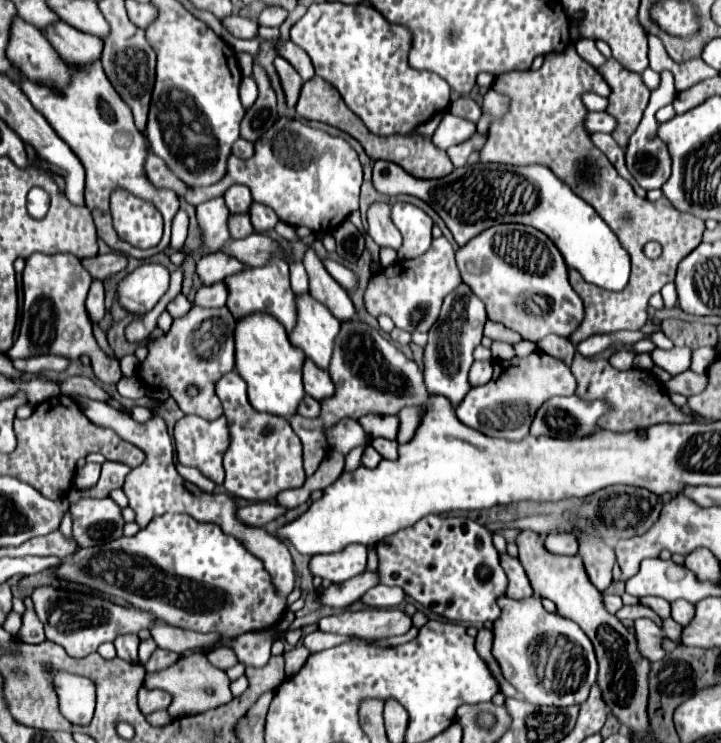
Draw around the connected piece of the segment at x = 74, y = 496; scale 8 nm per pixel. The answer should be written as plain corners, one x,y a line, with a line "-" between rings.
104,462
98,484
92,486
90,490
70,490
68,500
70,502
78,502
80,498
106,498
110,490
120,488
124,484
124,478
126,478
128,472
130,472
130,468
124,466
124,464

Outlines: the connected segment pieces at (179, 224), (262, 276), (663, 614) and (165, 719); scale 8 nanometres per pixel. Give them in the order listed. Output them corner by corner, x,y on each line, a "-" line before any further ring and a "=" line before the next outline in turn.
180,210
174,216
174,220
172,220
172,240
170,240
170,248
180,250
184,246
186,232
188,232
188,214
184,210
=
272,258
260,268
248,268
236,274
230,274
230,278
224,278
224,284
228,288
228,310
234,318
242,318
252,312
268,312
276,316
284,328
290,332
296,324
296,294
290,288
290,274
288,274
288,262
282,258
=
646,596
640,598
640,604
652,608
660,618
668,618
670,616
670,604
664,598
654,598
654,596
=
164,710
148,714
148,716
146,716
146,720
148,720
152,726
166,726
166,724
170,724
170,722
172,722
170,714
168,714
168,712
164,712

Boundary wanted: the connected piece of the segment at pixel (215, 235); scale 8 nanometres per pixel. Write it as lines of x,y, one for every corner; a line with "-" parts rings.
212,198
196,206
198,226
202,230
202,246
208,250
218,250
224,242
230,240
228,234
228,208
224,206
224,198

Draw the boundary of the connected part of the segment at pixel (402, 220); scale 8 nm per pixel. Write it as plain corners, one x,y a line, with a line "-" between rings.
396,202
392,206
392,222
402,234
398,258
408,260
424,254
432,244
432,218
418,206

